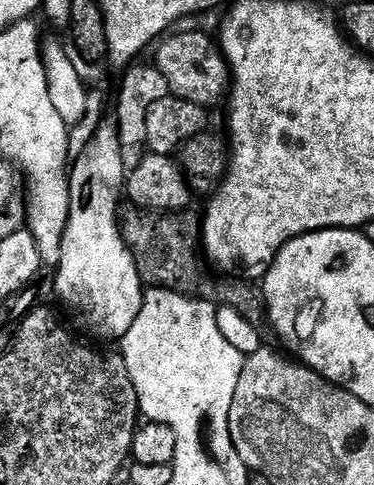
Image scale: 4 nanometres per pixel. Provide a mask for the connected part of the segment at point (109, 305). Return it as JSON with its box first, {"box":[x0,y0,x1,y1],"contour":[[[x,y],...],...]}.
{"box":[55,130,144,339],"contour":[[[99,130],[69,166],[69,212],[55,270],[55,294],[75,313],[75,322],[95,338],[122,339],[139,313],[144,295],[139,269],[123,239],[119,194],[125,190],[123,158],[111,154],[117,138]]]}

